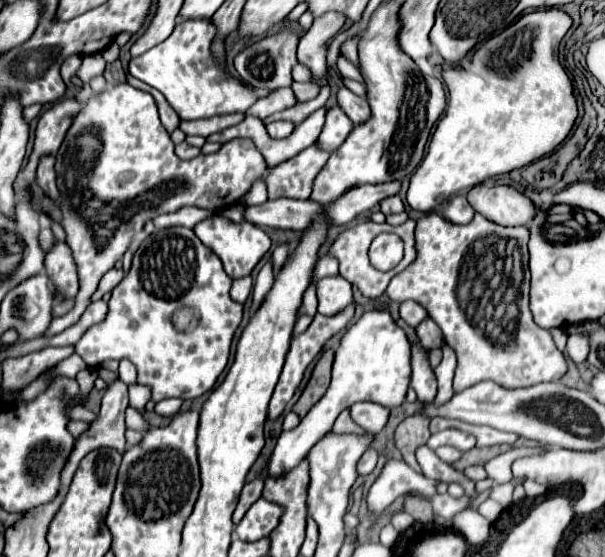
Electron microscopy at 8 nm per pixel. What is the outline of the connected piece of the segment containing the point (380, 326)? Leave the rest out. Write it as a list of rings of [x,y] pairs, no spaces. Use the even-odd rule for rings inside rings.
[[[368,310],[360,316],[360,320],[348,328],[338,348],[334,350],[334,364],[332,364],[332,382],[326,394],[320,398],[318,404],[300,420],[294,430],[286,430],[278,436],[276,446],[268,460],[268,478],[272,476],[286,476],[318,442],[326,432],[332,430],[336,416],[352,406],[354,402],[368,400],[382,404],[386,408],[396,408],[404,402],[406,390],[410,386],[410,344],[406,332],[400,326],[394,326],[394,318],[388,310]]]

